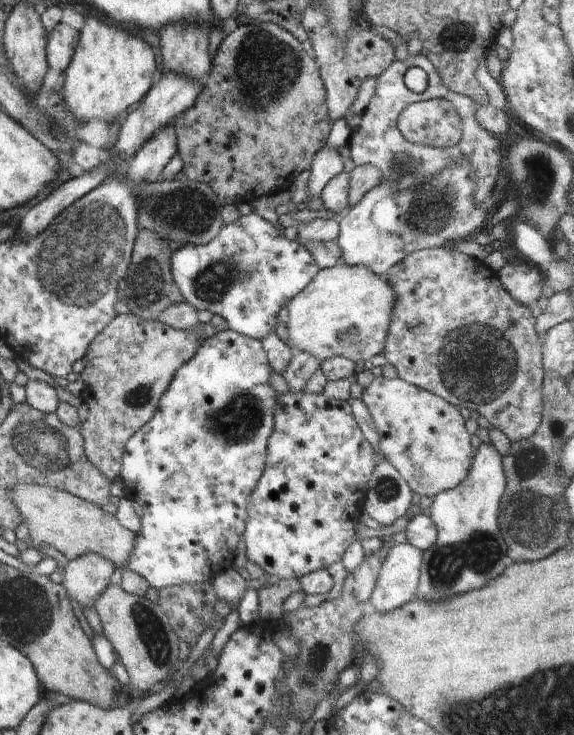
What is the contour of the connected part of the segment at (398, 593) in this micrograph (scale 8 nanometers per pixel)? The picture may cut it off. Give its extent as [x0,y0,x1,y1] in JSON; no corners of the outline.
[370,542,423,613]

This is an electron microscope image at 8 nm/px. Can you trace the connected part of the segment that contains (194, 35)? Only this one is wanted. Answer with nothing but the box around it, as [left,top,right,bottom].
[158,25,211,81]

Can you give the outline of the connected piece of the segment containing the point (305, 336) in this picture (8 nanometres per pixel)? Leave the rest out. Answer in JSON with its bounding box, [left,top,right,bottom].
[286,262,394,367]

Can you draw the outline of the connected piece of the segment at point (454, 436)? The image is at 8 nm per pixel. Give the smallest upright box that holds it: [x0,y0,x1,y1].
[361,377,473,498]

